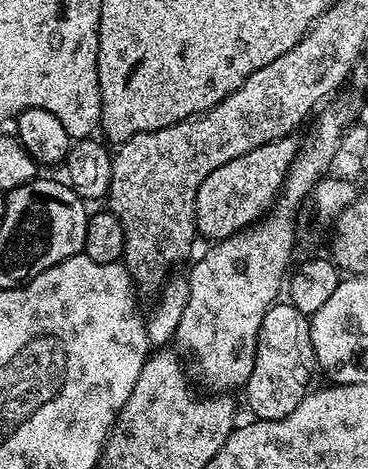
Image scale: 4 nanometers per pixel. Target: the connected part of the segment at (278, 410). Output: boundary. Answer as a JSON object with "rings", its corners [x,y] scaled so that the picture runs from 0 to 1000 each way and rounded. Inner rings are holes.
{"rings":[[[780,642],[742,646],[712,678],[688,791],[660,827],[671,864],[693,893],[764,896],[796,881],[826,851],[845,800],[861,787],[840,687],[837,674],[818,670]]]}

